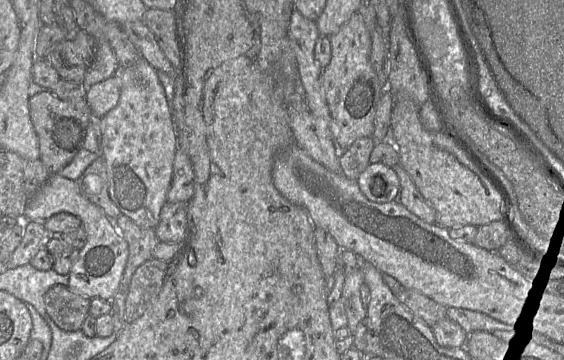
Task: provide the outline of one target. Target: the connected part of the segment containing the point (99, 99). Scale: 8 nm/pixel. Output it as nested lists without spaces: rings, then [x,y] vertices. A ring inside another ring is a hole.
[[[112,76],[88,87],[85,98],[92,113],[101,118],[118,104],[120,91],[118,78]]]

